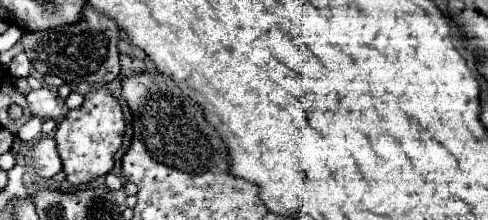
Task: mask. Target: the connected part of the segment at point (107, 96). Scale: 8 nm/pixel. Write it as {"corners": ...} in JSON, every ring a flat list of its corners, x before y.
{"corners":[[107,89,87,93,85,103,77,109,71,109,55,131,57,151,63,159,63,171,67,173,67,181,79,185,107,175,113,169,113,155,121,147,123,133,125,119,117,99]]}

